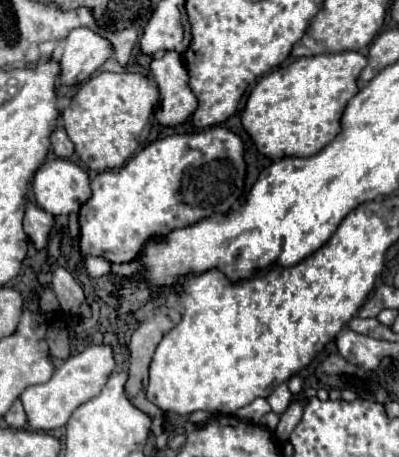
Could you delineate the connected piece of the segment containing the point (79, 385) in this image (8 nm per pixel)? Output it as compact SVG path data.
M106 343L88 345L82 353L76 353L72 357L68 357L54 371L50 381L40 383L40 385L30 385L20 395L20 399L22 399L22 403L26 407L30 427L38 429L38 431L52 431L52 429L58 429L58 427L66 425L66 421L70 419L70 415L74 413L76 407L80 407L82 403L86 403L90 399L94 399L102 391L102 387L106 385L108 377L114 371L114 367L116 367L114 351Z

